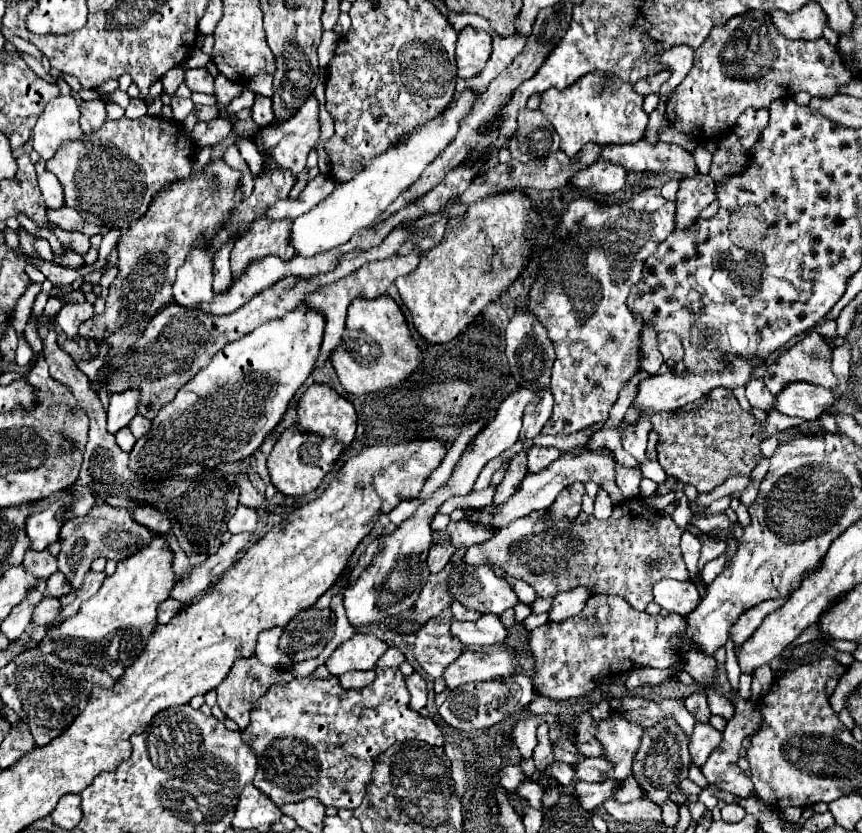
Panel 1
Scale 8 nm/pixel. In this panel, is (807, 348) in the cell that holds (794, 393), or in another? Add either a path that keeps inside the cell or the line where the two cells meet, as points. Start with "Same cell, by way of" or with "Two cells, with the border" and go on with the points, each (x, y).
Two cells, with the border (777, 395), (779, 395), (789, 384), (795, 382), (808, 382), (809, 384), (814, 384), (815, 386), (836, 390)

